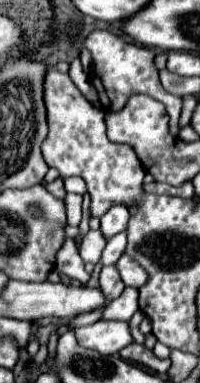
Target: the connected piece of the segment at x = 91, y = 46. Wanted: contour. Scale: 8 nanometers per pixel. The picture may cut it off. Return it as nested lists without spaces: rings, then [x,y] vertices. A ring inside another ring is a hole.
[[[104,29],[92,31],[84,39],[84,47],[92,55],[92,73],[90,81],[100,93],[100,103],[106,111],[120,111],[130,95],[136,93],[146,93],[154,97],[156,101],[164,103],[166,113],[170,115],[170,133],[176,137],[180,133],[180,113],[182,113],[182,97],[170,95],[166,89],[162,89],[158,81],[158,69],[154,67],[154,51],[148,47],[138,47],[134,43],[124,41],[120,35]]]

